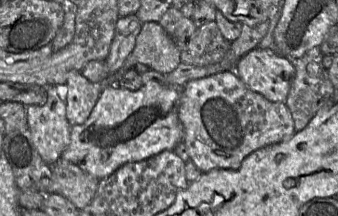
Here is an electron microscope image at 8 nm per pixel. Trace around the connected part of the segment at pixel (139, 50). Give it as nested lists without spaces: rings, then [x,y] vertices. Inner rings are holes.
[[[157,22],[142,24],[131,53],[131,59],[163,74],[172,72],[180,63],[181,51]]]

